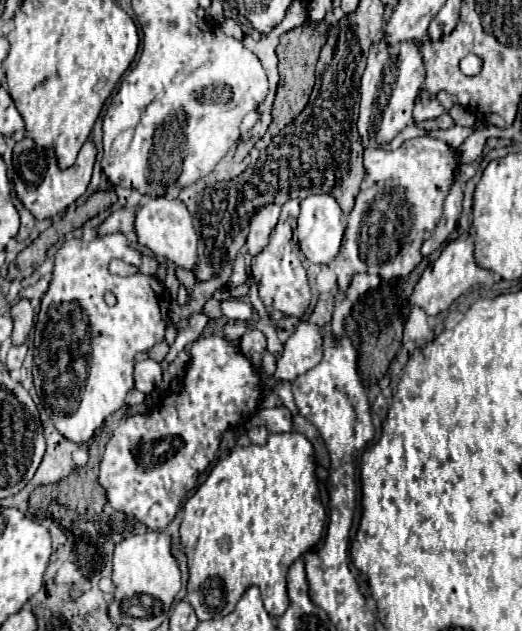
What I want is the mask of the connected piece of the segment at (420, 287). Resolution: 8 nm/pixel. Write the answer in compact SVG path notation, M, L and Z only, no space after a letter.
M471 236L467 238L458 238L448 242L448 246L442 250L440 258L428 268L428 272L424 272L418 280L418 284L414 286L414 292L410 296L410 304L422 308L428 316L436 316L442 310L446 310L460 294L464 294L470 286L474 284L492 284L492 272L480 268L474 262L474 239Z

